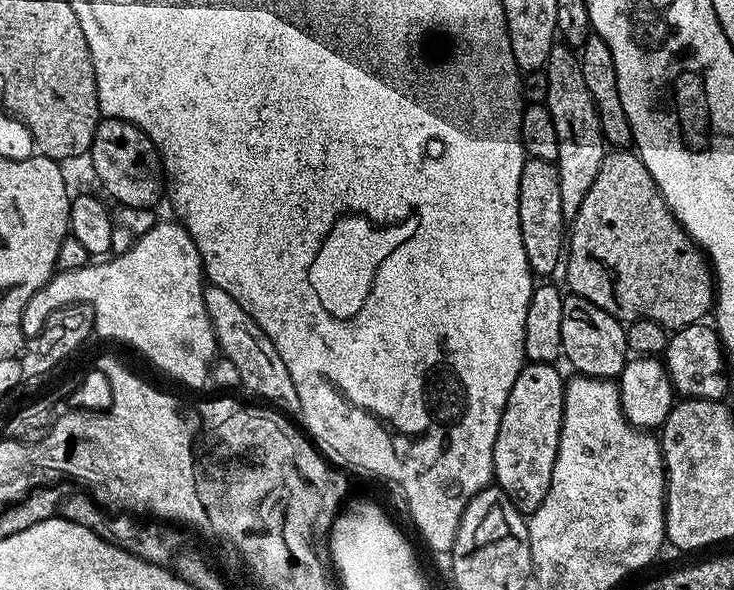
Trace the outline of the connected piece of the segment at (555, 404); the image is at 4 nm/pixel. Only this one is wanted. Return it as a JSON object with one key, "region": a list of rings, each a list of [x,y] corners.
{"region":[[[525,363],[514,382],[514,390],[510,390],[510,398],[506,398],[506,410],[494,442],[492,474],[495,483],[507,494],[513,506],[525,514],[542,506],[542,498],[546,498],[554,474],[566,383],[558,369],[556,364]]]}

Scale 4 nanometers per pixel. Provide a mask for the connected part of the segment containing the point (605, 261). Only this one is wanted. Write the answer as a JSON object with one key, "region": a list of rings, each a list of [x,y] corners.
{"region":[[[612,150],[607,153],[598,170],[598,178],[594,178],[594,186],[586,190],[586,198],[582,198],[582,206],[576,211],[576,215],[570,220],[570,235],[566,240],[566,268],[568,264],[568,284],[571,295],[586,298],[586,302],[594,302],[594,306],[602,306],[606,314],[613,316],[621,322],[633,320],[653,320],[662,325],[663,328],[675,330],[684,328],[688,324],[699,324],[705,319],[704,315],[711,313],[714,308],[714,273],[709,265],[707,256],[686,234],[674,214],[666,206],[662,194],[656,189],[654,178],[650,170],[646,170],[644,163],[640,161],[639,155],[632,150]]]}

